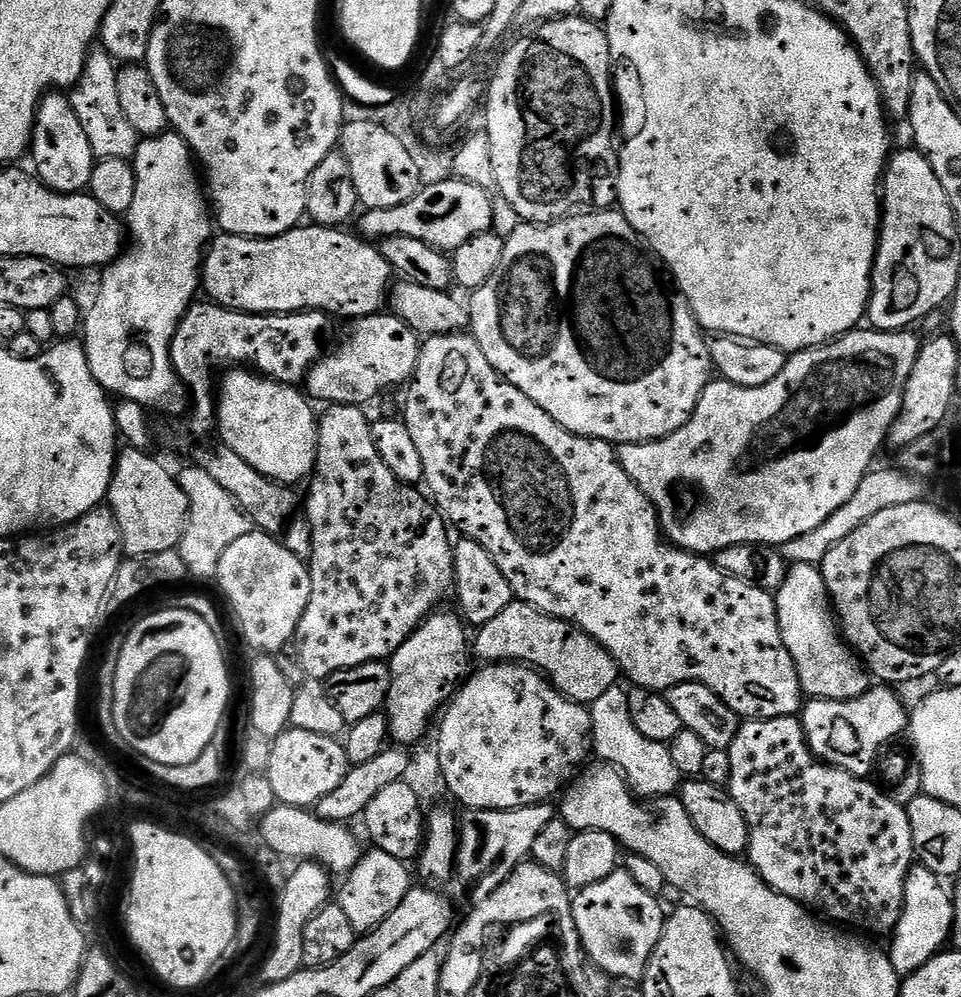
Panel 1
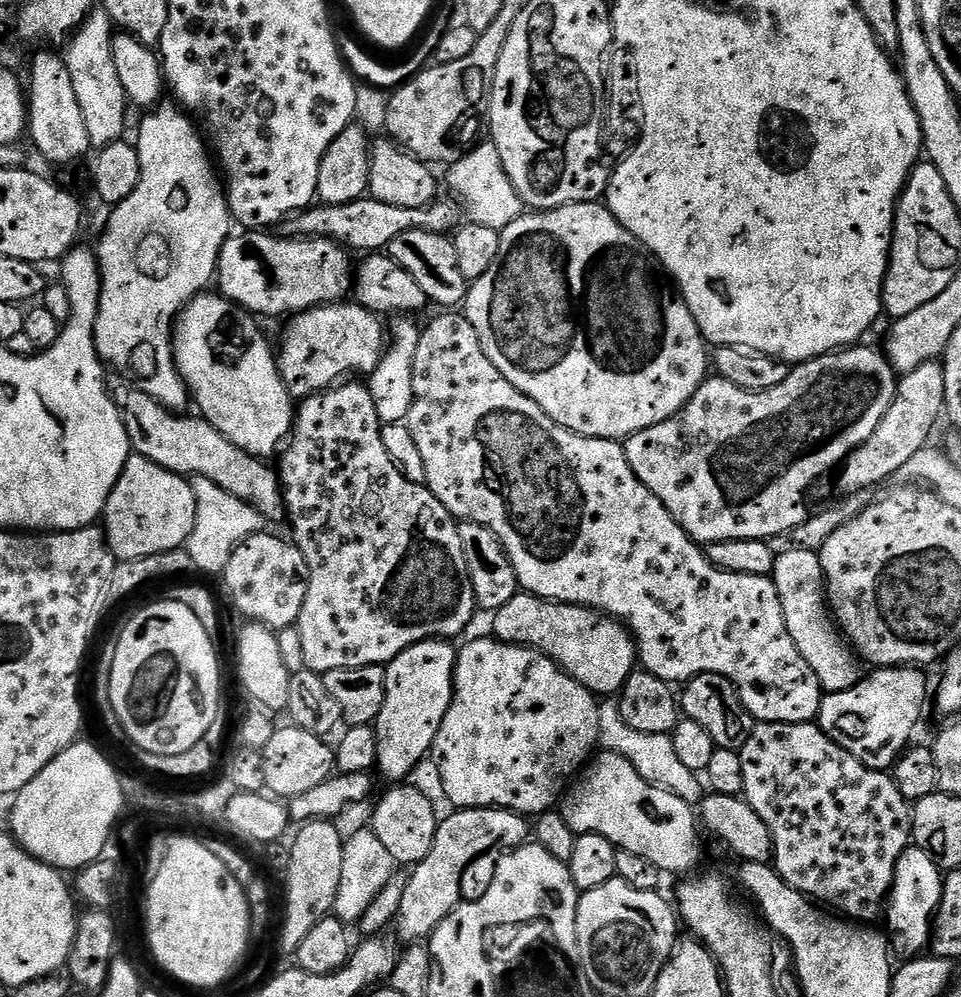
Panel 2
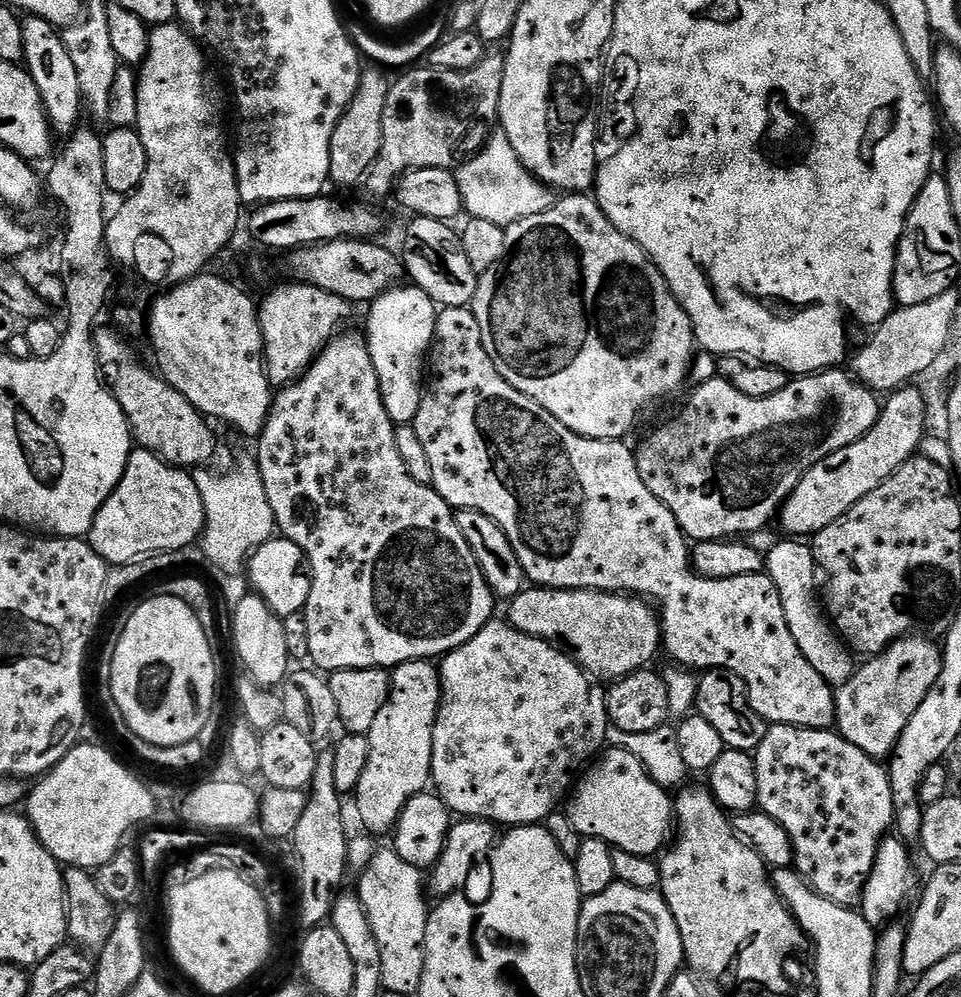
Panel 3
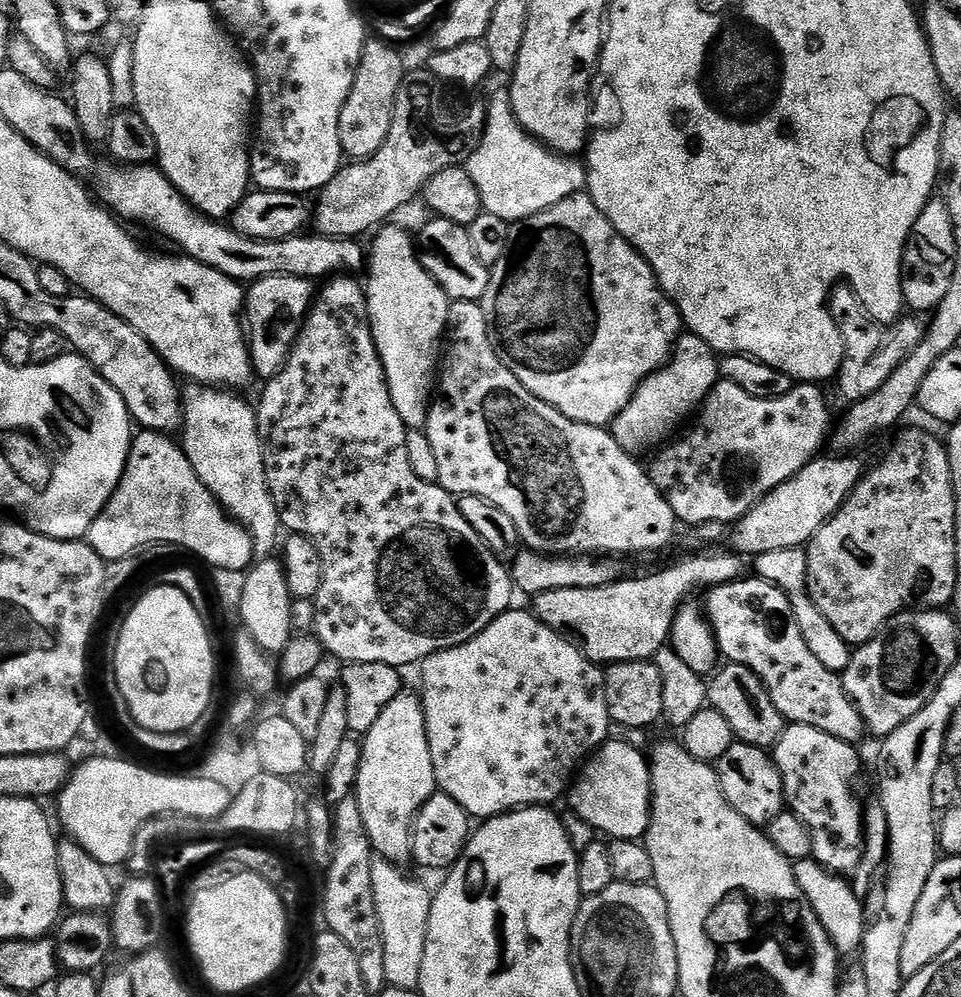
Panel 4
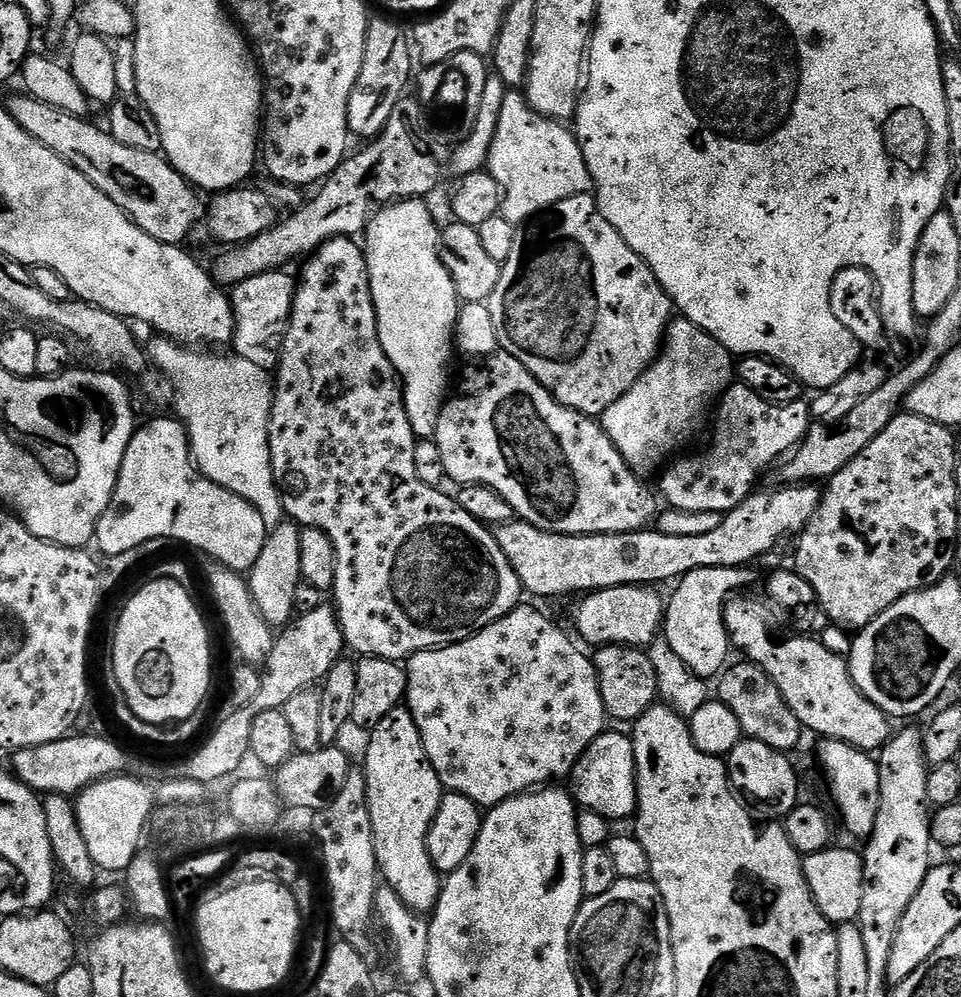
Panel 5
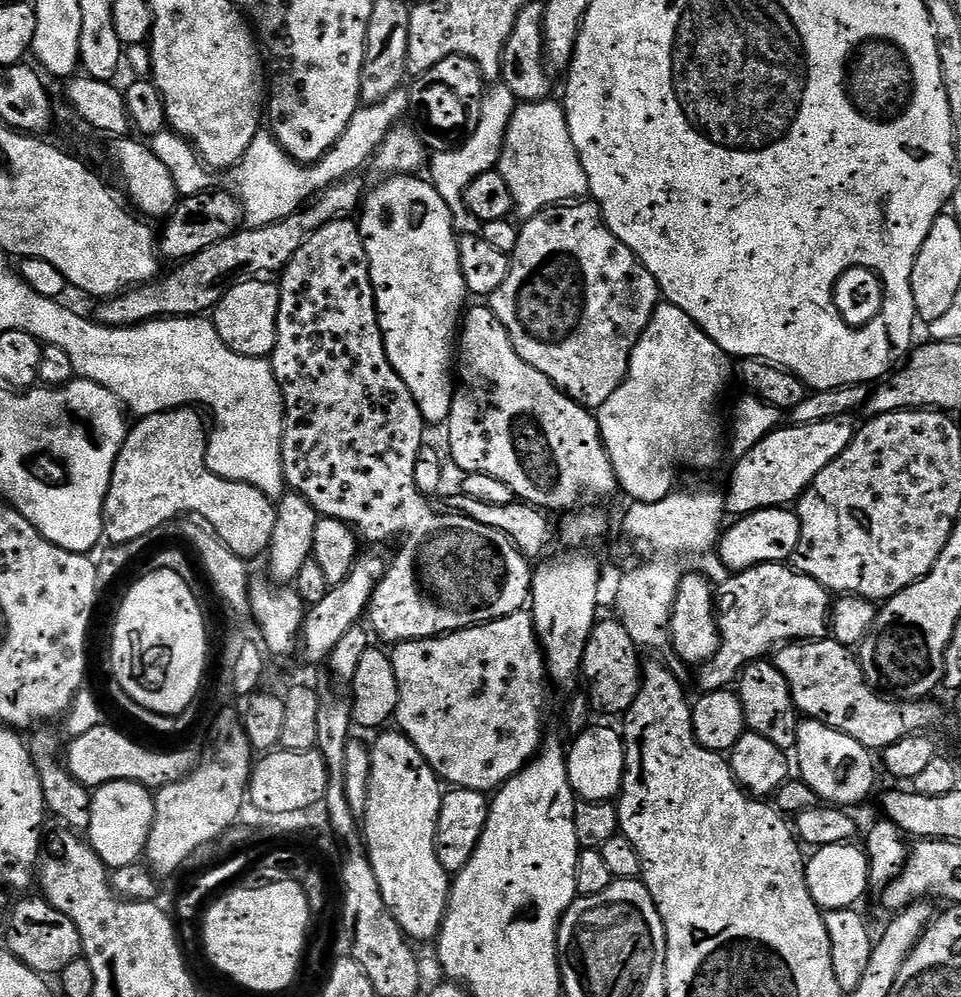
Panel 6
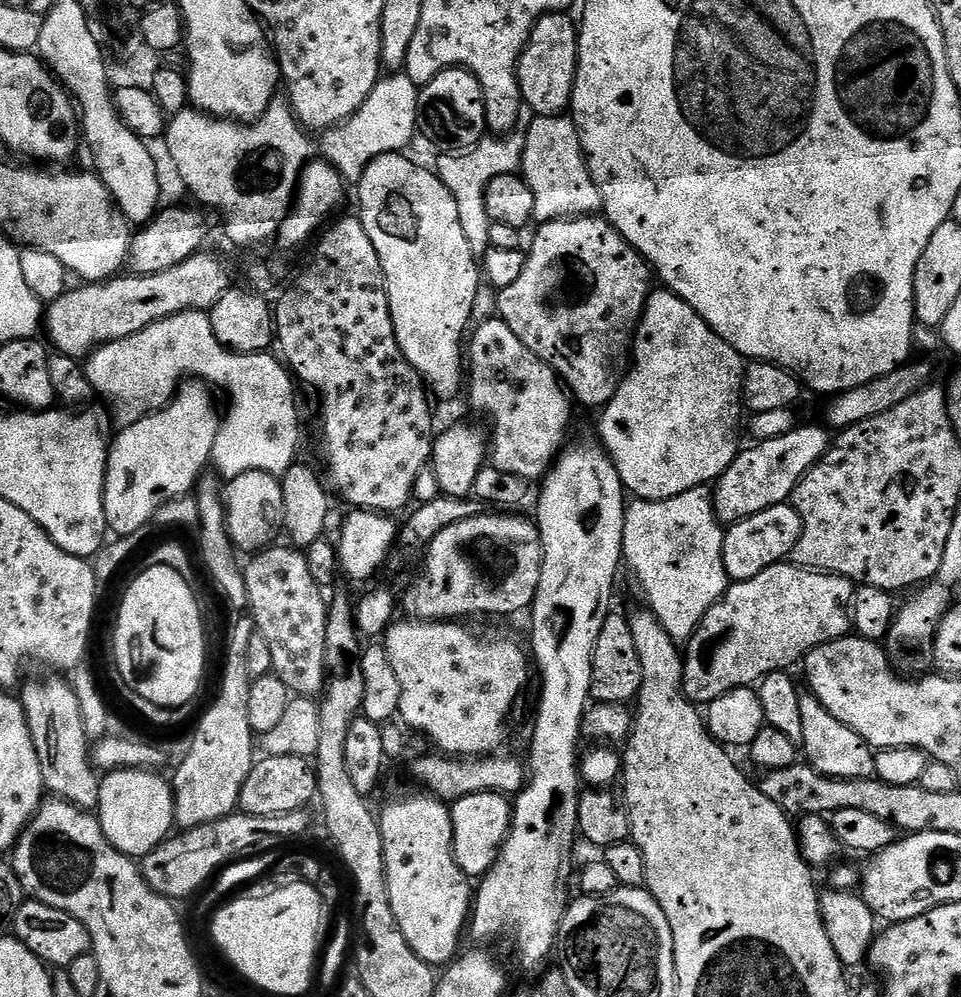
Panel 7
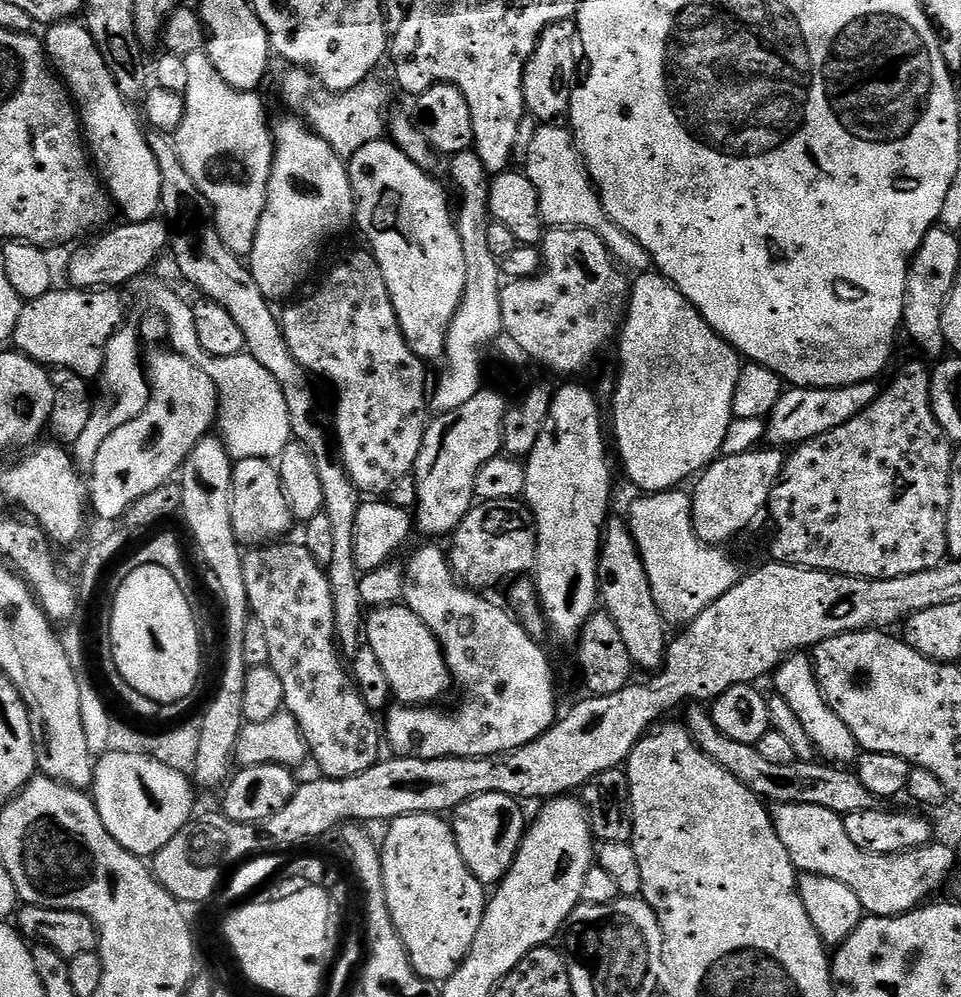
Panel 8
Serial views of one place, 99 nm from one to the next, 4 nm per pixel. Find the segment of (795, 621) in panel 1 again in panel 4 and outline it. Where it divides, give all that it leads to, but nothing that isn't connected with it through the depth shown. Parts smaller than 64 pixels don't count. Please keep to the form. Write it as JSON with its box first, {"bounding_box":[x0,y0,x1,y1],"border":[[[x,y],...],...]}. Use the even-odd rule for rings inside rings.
{"bounding_box":[755,548,853,674],"border":[[[791,548],[790,550],[770,550],[770,554],[762,554],[755,557],[755,575],[761,580],[775,584],[783,592],[788,593],[788,601],[792,607],[794,618],[798,622],[798,630],[802,630],[802,638],[806,640],[806,646],[826,670],[843,674],[848,668],[853,649],[844,641],[842,634],[822,618],[822,610],[814,606],[814,602],[808,596],[808,553],[804,548]]]}

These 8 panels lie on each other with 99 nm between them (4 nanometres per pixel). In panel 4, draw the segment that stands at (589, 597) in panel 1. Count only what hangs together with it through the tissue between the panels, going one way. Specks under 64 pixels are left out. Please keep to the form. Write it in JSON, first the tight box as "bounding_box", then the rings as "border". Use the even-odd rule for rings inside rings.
{"bounding_box":[423,300,866,746],"border":[[[457,300],[449,303],[448,305],[448,327],[446,329],[446,344],[448,340],[448,353],[443,353],[442,356],[442,368],[445,368],[444,377],[439,377],[438,380],[438,395],[429,403],[428,417],[423,426],[424,437],[428,439],[430,444],[430,450],[434,452],[434,462],[438,464],[438,478],[435,483],[440,487],[445,488],[447,492],[452,493],[453,497],[459,498],[462,496],[477,496],[478,498],[485,500],[486,502],[493,504],[502,512],[506,514],[506,518],[510,518],[510,522],[514,522],[516,527],[516,535],[519,543],[523,545],[529,552],[538,552],[542,556],[590,556],[593,558],[625,558],[624,556],[644,556],[647,552],[660,552],[668,543],[672,540],[672,524],[677,523],[674,510],[670,510],[670,502],[666,502],[666,498],[661,492],[656,489],[652,480],[647,474],[645,465],[640,465],[641,461],[635,456],[631,456],[626,450],[622,450],[622,446],[618,446],[618,442],[613,438],[611,431],[608,428],[594,428],[592,426],[586,426],[585,424],[579,424],[574,422],[570,418],[566,418],[566,414],[562,414],[558,410],[554,410],[554,406],[550,406],[546,402],[542,402],[538,398],[534,398],[534,394],[530,394],[530,390],[526,390],[522,386],[522,382],[512,371],[511,367],[498,355],[497,345],[494,343],[493,337],[490,335],[490,329],[488,327],[488,319],[484,316],[484,311],[480,308],[479,303],[470,300]],[[741,578],[733,584],[723,584],[707,593],[708,608],[706,619],[712,635],[716,638],[719,655],[727,663],[741,664],[754,672],[764,684],[770,696],[770,702],[783,714],[785,721],[793,724],[814,726],[818,730],[826,730],[826,734],[834,734],[842,742],[856,746],[859,740],[866,736],[864,719],[852,705],[852,699],[846,694],[843,679],[837,673],[826,670],[814,654],[806,646],[802,638],[802,630],[798,630],[798,622],[792,613],[788,601],[788,593],[759,578]]]}

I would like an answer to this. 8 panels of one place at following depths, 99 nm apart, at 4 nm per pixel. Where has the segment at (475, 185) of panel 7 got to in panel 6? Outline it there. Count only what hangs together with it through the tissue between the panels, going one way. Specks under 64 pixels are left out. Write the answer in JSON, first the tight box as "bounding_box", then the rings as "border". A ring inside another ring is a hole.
{"bounding_box":[430,82,517,201],"border":[[[503,82],[493,83],[484,94],[478,130],[474,130],[474,134],[470,134],[467,142],[457,146],[454,150],[431,153],[430,179],[444,200],[463,201],[464,192],[470,186],[470,182],[474,182],[474,178],[478,178],[478,174],[491,172],[499,165],[508,123],[517,106],[516,95],[514,90],[510,90],[510,86],[506,86]]]}

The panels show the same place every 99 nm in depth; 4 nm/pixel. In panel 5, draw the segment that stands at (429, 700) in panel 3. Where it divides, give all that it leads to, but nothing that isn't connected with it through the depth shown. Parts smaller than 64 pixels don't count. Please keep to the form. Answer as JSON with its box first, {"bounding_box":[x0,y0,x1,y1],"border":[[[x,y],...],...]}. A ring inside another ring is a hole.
{"bounding_box":[362,706,442,914],"border":[[[401,706],[390,710],[382,722],[371,729],[368,749],[364,752],[362,767],[366,786],[368,787],[368,805],[370,806],[370,822],[374,826],[374,846],[383,883],[397,892],[398,898],[412,912],[428,914],[435,909],[442,887],[441,873],[430,862],[430,854],[426,850],[426,838],[430,826],[436,817],[440,805],[442,785],[434,766],[430,766],[430,758],[422,746],[422,734],[408,713],[407,707]]]}

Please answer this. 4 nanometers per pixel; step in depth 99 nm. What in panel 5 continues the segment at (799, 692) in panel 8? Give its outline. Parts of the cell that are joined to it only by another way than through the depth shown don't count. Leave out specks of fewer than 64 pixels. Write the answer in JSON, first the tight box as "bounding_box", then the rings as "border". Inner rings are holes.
{"bounding_box":[816,738,880,842],"border":[[[824,738],[819,743],[820,749],[816,756],[820,759],[820,768],[824,771],[825,778],[828,779],[828,792],[840,811],[840,820],[850,835],[857,836],[860,842],[867,841],[874,830],[874,818],[878,818],[880,805],[878,763],[861,748],[855,748],[841,740]]]}

